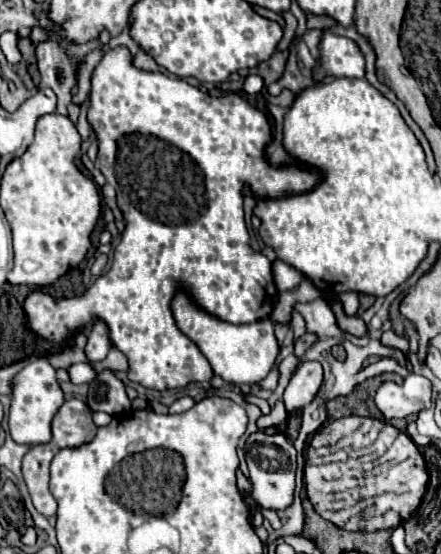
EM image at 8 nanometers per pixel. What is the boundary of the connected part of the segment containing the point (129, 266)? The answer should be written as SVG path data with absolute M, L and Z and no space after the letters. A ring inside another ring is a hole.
M115 47L103 55L93 71L89 95L91 107L87 119L99 141L95 167L117 191L117 205L127 225L121 243L115 247L111 269L83 297L93 315L107 323L111 343L127 355L127 377L131 381L157 391L207 381L213 369L195 343L177 327L171 311L173 297L185 293L199 309L233 325L269 317L277 301L277 289L271 275L271 261L255 253L249 245L243 185L249 185L255 197L277 199L311 191L319 183L319 173L301 163L273 167L265 159L265 147L271 141L269 119L243 97L235 93L211 97L179 77L139 71L131 65L131 55L125 47Z

